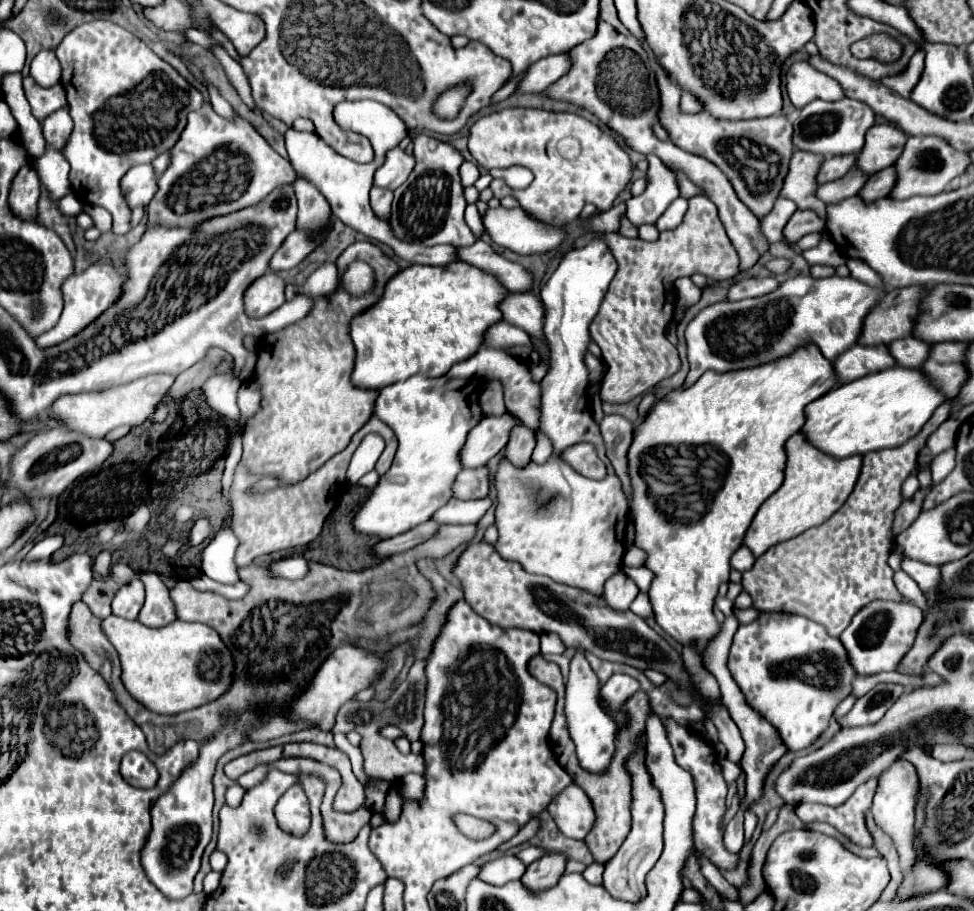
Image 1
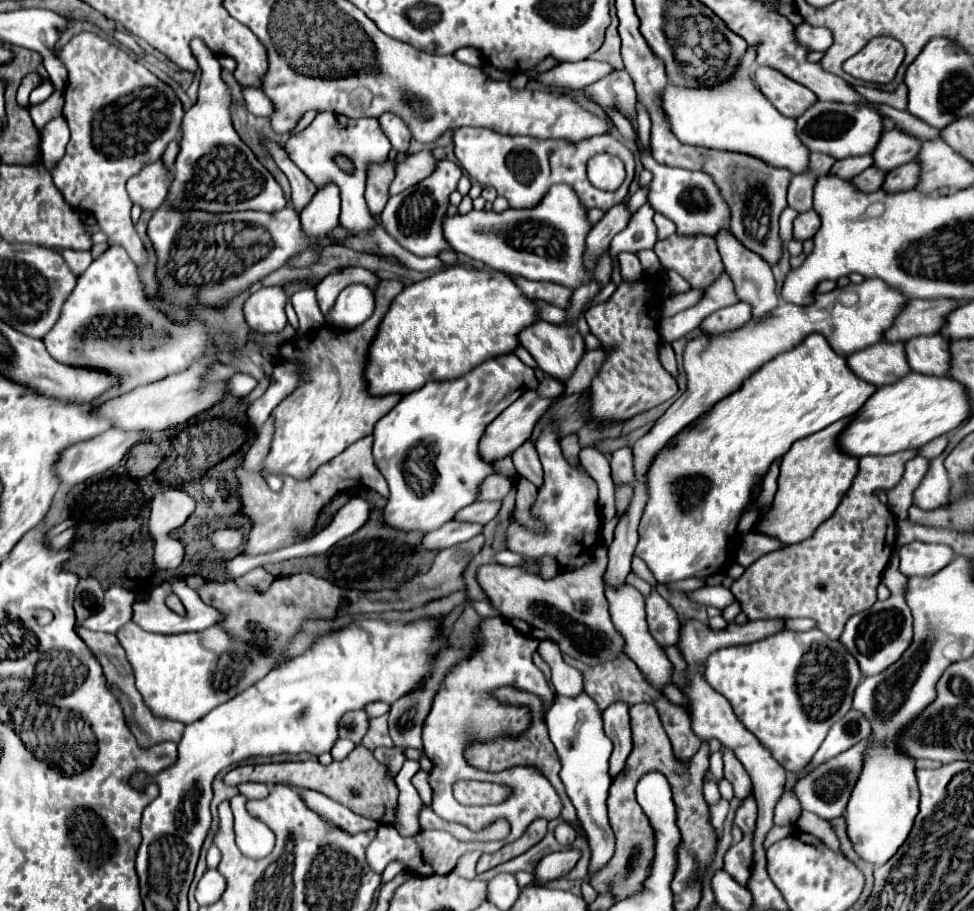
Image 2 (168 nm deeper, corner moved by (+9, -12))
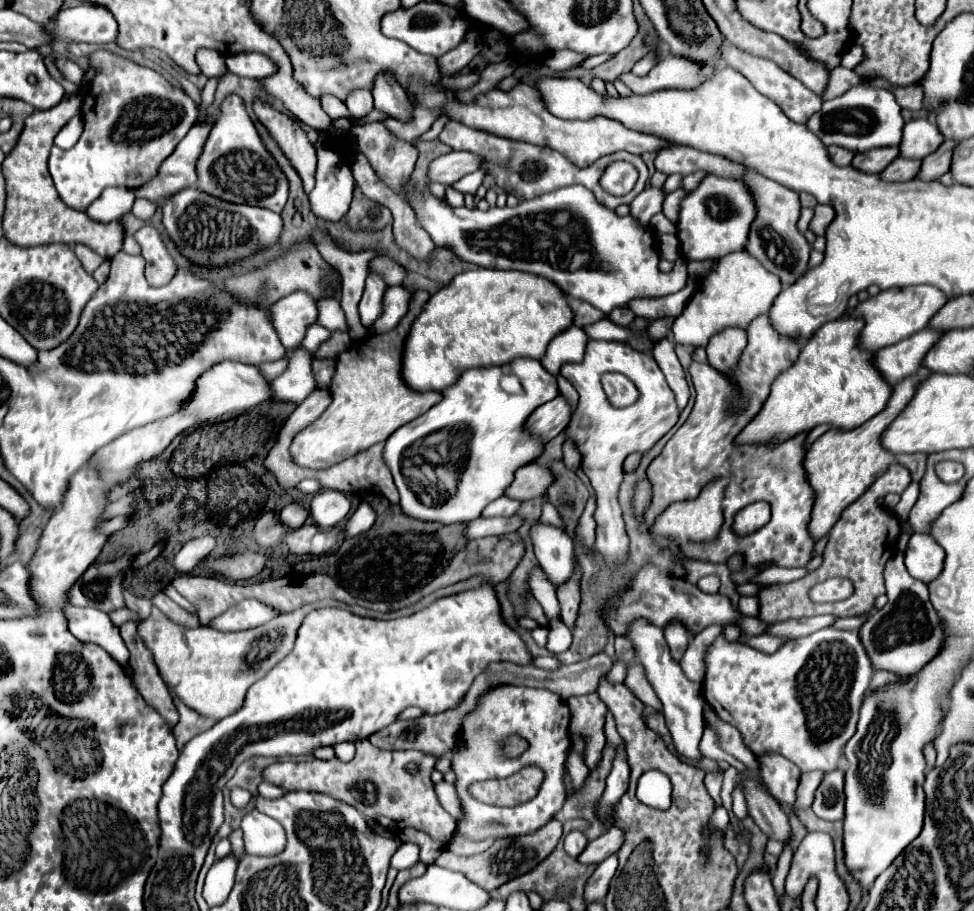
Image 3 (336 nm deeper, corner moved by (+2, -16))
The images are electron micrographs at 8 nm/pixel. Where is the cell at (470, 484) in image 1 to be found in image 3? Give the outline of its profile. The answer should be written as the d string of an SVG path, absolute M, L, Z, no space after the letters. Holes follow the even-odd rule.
M526 464L522 468L516 470L514 482L506 488L506 496L512 500L530 500L530 498L538 498L544 496L546 488L552 482L552 474L540 466L540 464Z

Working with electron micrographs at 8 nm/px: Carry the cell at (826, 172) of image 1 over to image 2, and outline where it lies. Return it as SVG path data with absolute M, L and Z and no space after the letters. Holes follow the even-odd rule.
M851 156L845 160L837 160L831 168L831 174L843 178L843 180L853 180L853 176L861 174L865 168L873 166L873 158L869 156Z

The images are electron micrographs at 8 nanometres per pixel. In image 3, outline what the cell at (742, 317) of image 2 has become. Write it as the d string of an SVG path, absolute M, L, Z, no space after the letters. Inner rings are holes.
M726 328L724 332L718 332L710 338L706 352L708 352L708 364L716 370L722 370L724 374L730 374L728 368L736 364L740 358L740 352L746 348L746 330L742 328Z

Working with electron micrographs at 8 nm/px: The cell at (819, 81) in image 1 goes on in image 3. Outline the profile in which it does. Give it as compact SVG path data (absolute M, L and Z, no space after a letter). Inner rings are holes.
M724 42L724 54L722 54L722 60L726 66L732 66L736 68L738 72L742 72L752 84L756 90L760 90L764 96L768 96L770 100L774 100L784 114L790 116L790 120L794 122L806 122L808 116L812 116L812 112L818 112L820 110L820 104L822 104L822 98L816 96L812 90L808 90L800 80L792 78L790 74L786 74L780 66L776 66L772 60L764 60L764 58L758 58L758 56L748 56L746 52L740 52L738 48L734 48L732 44Z

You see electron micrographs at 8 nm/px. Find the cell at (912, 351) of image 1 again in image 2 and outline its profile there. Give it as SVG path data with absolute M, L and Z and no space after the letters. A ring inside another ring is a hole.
M941 334L917 336L905 342L907 362L911 370L931 376L947 376L949 372L949 344L951 340Z

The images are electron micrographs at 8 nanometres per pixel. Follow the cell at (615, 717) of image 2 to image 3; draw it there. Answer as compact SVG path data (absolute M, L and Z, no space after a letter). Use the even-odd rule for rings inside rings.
M624 742L616 748L616 756L612 762L612 772L606 780L606 790L604 796L598 804L598 816L604 820L606 814L612 814L612 806L620 800L620 796L626 792L628 788L628 778L630 778L630 766L626 760L626 746Z

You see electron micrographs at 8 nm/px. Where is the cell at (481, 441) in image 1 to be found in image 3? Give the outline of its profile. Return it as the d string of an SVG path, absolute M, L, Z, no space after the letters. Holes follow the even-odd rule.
M558 394L554 400L542 404L528 416L524 422L524 428L532 432L532 436L538 436L542 442L552 440L558 436L570 422L570 406L562 394Z

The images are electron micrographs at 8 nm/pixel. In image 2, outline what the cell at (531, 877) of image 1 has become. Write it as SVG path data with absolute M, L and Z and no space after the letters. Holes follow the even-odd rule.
M569 848L569 850L561 850L561 852L553 852L549 856L545 856L535 870L535 884L539 882L547 882L547 880L555 880L565 876L581 858L581 850L579 848Z

